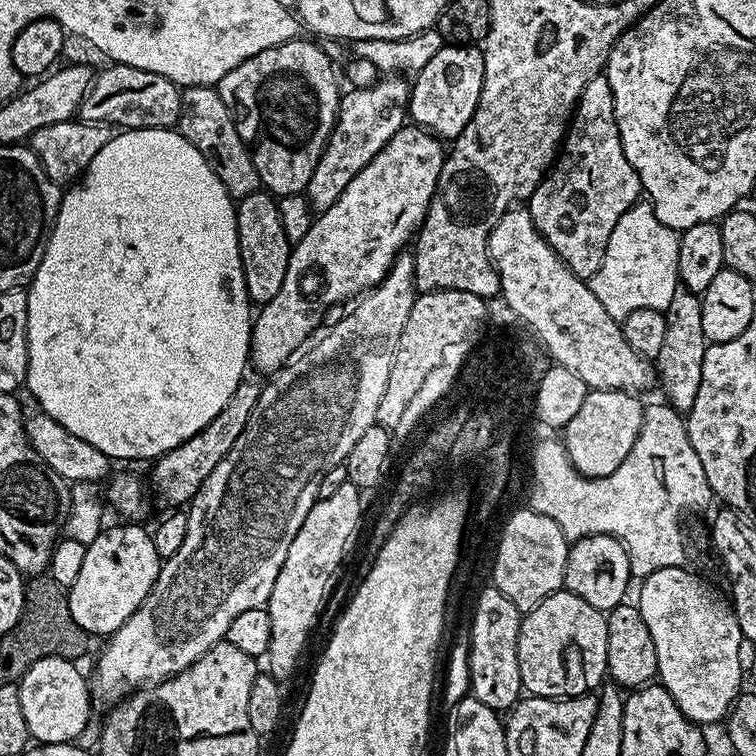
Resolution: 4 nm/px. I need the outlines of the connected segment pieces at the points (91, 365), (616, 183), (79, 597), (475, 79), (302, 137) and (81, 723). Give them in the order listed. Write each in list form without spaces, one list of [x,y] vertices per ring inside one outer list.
[[[134,128],[113,135],[112,140],[106,142],[106,146],[102,146],[102,150],[98,150],[98,154],[94,154],[94,162],[90,162],[90,166],[85,170],[82,177],[83,184],[84,188],[72,186],[61,195],[56,223],[52,225],[52,231],[48,233],[48,242],[44,245],[44,257],[38,266],[36,277],[32,280],[28,292],[28,379],[26,388],[31,395],[35,396],[37,404],[46,415],[57,420],[70,434],[74,434],[78,438],[90,442],[90,446],[102,450],[102,454],[106,454],[113,461],[149,460],[152,462],[163,456],[165,452],[174,450],[182,442],[186,442],[194,434],[198,434],[205,428],[222,410],[222,406],[226,406],[226,402],[230,402],[234,390],[241,387],[243,380],[240,379],[244,376],[244,367],[249,367],[250,364],[254,308],[248,299],[244,267],[240,257],[240,243],[236,229],[236,204],[233,197],[228,195],[222,186],[222,182],[214,174],[214,170],[204,161],[202,154],[198,154],[198,150],[194,150],[194,146],[190,146],[190,142],[186,142],[186,138],[180,135],[179,131],[170,128]]]
[[[601,74],[590,78],[590,82],[586,82],[586,90],[582,90],[580,101],[576,103],[562,147],[550,171],[526,201],[528,213],[532,215],[534,226],[544,241],[560,255],[565,266],[576,276],[587,278],[602,266],[606,242],[618,218],[635,206],[641,196],[638,174],[622,150],[622,138],[618,134],[618,122],[614,114],[614,94],[610,90],[608,77]]]
[[[124,522],[121,528],[108,526],[100,531],[86,546],[82,570],[78,570],[78,578],[74,578],[72,587],[67,589],[74,622],[93,637],[107,638],[117,632],[126,618],[142,606],[160,573],[162,557],[156,552],[152,532],[132,523],[136,522]]]
[[[449,44],[441,48],[411,81],[406,105],[411,123],[431,132],[441,141],[455,141],[462,130],[466,130],[466,122],[474,118],[482,94],[483,77],[484,53],[479,47]]]
[[[297,38],[246,58],[218,85],[222,102],[226,102],[252,156],[261,185],[276,198],[298,196],[307,189],[340,108],[342,88],[336,85],[331,58],[318,45],[304,39]]]
[[[47,656],[34,662],[19,680],[22,714],[26,717],[28,735],[36,744],[71,744],[81,739],[79,736],[88,724],[92,700],[89,681],[88,684],[84,681],[76,667],[71,660]]]

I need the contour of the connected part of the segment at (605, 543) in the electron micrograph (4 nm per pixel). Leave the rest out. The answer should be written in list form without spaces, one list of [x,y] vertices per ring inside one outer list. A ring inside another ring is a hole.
[[[583,536],[569,547],[564,588],[578,598],[590,602],[602,613],[609,613],[619,604],[625,603],[628,580],[633,575],[627,550],[613,536]]]

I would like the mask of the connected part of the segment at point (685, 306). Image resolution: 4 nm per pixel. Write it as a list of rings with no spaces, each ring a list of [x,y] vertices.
[[[677,287],[674,298],[670,298],[670,306],[663,311],[666,322],[666,339],[662,342],[662,350],[658,350],[654,368],[660,371],[660,384],[673,405],[690,406],[698,394],[698,386],[702,382],[702,362],[709,346],[709,341],[702,330],[701,297],[690,288]]]

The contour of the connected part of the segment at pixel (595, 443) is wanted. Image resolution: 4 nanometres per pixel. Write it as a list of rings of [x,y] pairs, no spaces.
[[[598,388],[589,391],[582,402],[582,410],[570,418],[570,422],[562,429],[562,443],[568,452],[569,462],[584,476],[608,476],[622,466],[626,454],[630,454],[630,446],[640,433],[644,421],[645,405],[635,400],[628,390],[614,388]]]

